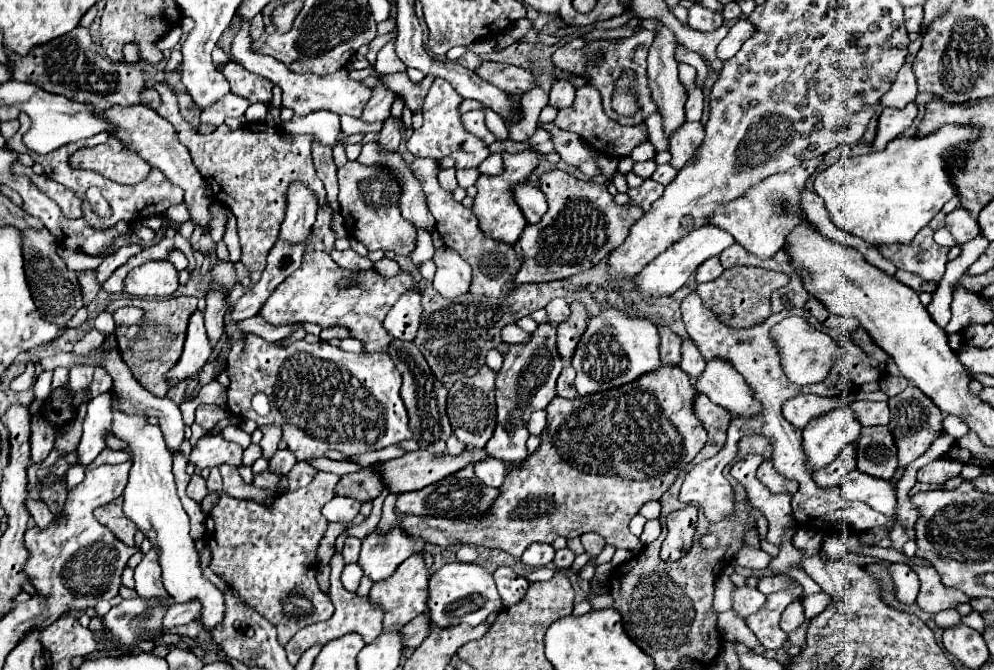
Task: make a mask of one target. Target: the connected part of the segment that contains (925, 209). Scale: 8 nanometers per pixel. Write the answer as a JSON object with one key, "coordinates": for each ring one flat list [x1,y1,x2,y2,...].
{"coordinates":[[914,103,904,109,884,109,872,141,872,149,880,153,866,153,858,157,842,155,814,179,814,193,824,199,824,207,834,225,874,247,894,243,908,245,916,233,934,219,946,201,956,195,948,181,948,169,942,155,952,145,972,141,972,137,976,137,976,129,956,125,946,125,922,139,900,137,912,125,916,113,918,109]]}

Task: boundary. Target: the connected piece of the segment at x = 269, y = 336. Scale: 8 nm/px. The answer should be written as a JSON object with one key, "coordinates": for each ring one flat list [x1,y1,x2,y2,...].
{"coordinates":[[256,315,256,317,248,319,248,321,242,321,238,327,240,327,244,333,256,333,256,335,260,335,262,339,274,343,274,341,284,339,288,333,300,329,302,325,298,323,298,325,282,325,282,327,274,327,274,325,270,325,266,319,262,319,260,315]]}

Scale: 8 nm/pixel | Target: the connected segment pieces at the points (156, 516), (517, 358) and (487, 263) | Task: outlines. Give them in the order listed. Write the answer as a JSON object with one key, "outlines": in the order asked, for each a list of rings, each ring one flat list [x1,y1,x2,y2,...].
{"outlines":[[[112,393,112,411,114,411,114,423,112,433,126,441,134,455,134,465,130,469,130,481,124,489,124,515,136,523,136,527,144,533,144,537,150,541,150,545,158,551,158,563,162,569,162,583,168,595,174,599,174,603,190,603,198,601,202,605,198,623,210,633,212,643,216,645,212,631,222,623,224,619,224,593,204,577,198,551,194,545,194,539,190,537,190,519,180,503,180,497,176,493,174,475,172,475,172,453,168,451,164,437,160,433,160,427,148,425,146,417,142,415,126,415,118,411,118,399]],[[540,323,532,335,532,341,524,345,502,343,498,351,504,355,502,371,496,377,496,405,498,405,498,425,484,447,488,457,520,467,526,457,526,439,528,439,528,419,534,411,546,409,546,405,556,397,556,379,564,367,560,355,556,353,556,329,550,323]],[[414,159,410,163,410,171,416,175,416,179,422,185,422,191,426,191,428,209,436,219,436,231,442,235,444,245,454,249,462,259,466,259,472,267,472,295,486,295,494,299,502,299,508,293,514,291,514,277,520,271,522,257,514,251,512,245,496,241,492,237,486,237,478,227,478,217,472,213,472,209,466,209,462,203,454,201,452,193,442,189,436,173,438,173,438,161,436,159]]]}

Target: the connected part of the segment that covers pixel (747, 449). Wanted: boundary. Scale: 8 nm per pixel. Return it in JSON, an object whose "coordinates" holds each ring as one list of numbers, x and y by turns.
{"coordinates":[[748,435,748,437,744,437,744,443,740,443,740,447,738,447,740,457,748,455,748,453,758,453,764,459,770,459,770,451,772,451,770,441,762,435]]}

